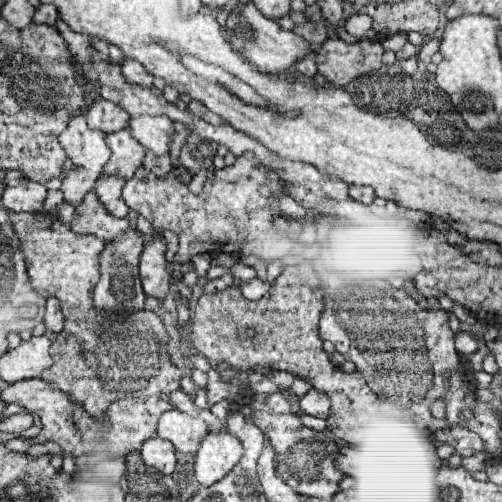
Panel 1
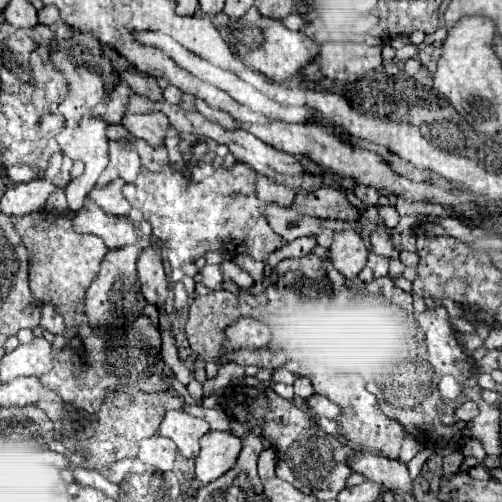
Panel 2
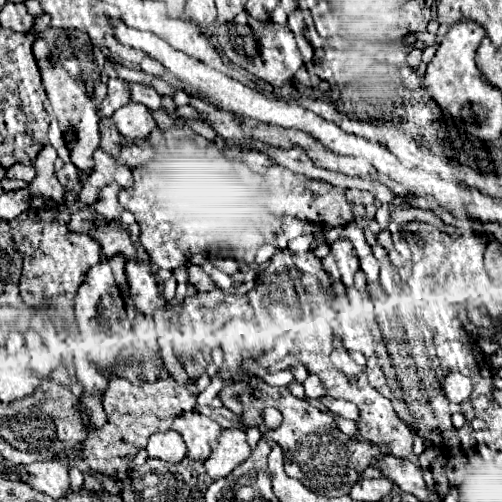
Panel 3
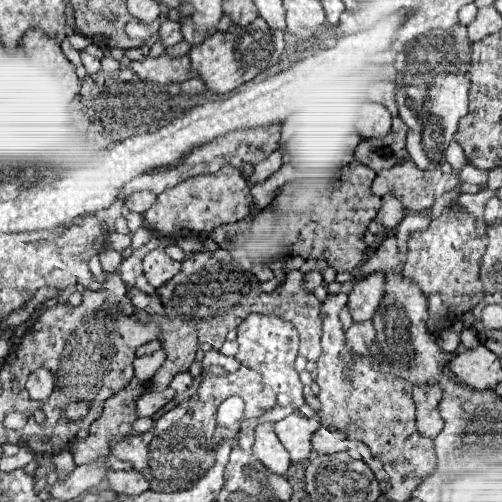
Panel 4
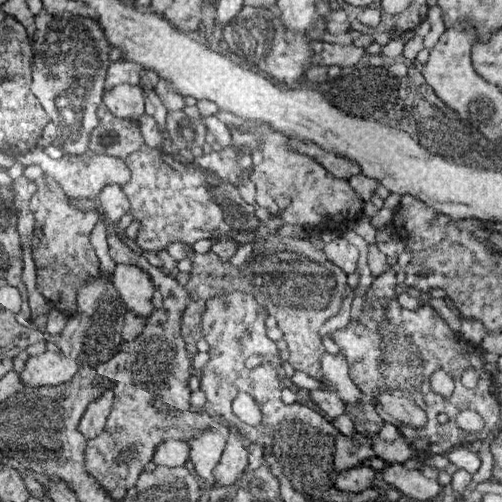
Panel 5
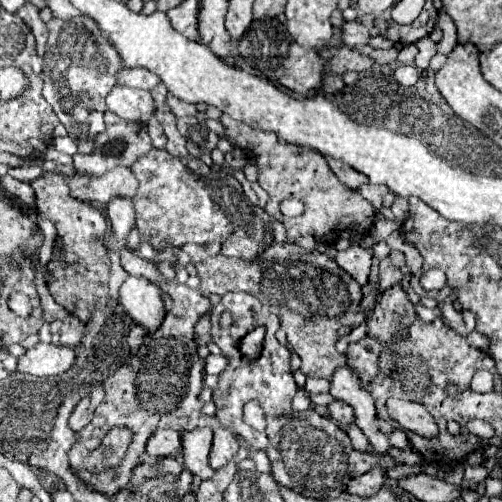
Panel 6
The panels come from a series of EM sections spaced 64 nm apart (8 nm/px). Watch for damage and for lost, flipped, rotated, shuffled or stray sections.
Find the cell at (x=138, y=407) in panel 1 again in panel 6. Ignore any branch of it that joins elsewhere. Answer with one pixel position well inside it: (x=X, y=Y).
(x=161, y=386)

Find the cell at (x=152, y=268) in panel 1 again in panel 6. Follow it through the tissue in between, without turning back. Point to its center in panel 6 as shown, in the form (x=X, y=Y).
(x=143, y=300)

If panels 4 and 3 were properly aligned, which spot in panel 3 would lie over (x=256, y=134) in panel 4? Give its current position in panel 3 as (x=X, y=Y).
(x=247, y=129)

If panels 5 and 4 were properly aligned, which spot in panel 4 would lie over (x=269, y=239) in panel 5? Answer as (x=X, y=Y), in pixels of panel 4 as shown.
(x=233, y=253)

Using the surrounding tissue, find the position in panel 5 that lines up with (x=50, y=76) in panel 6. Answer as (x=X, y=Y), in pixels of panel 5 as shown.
(x=40, y=69)

